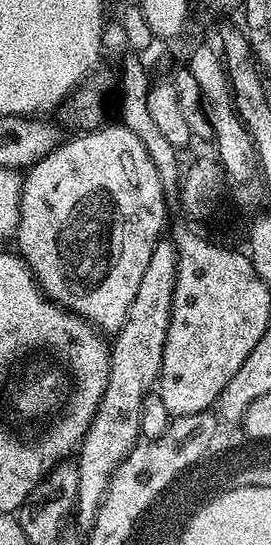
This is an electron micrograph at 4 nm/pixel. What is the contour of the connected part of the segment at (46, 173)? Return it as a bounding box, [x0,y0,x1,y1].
[16,122,168,334]

